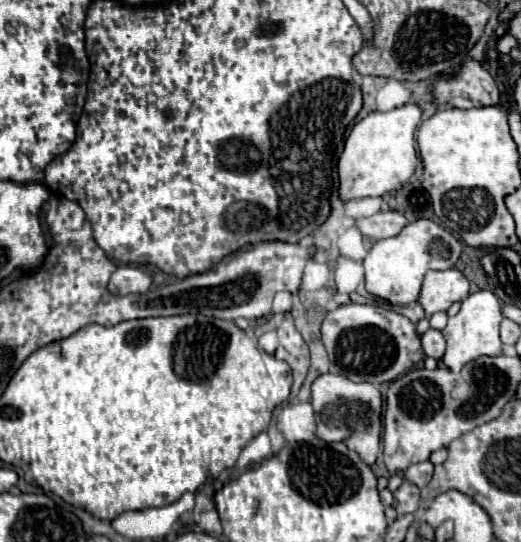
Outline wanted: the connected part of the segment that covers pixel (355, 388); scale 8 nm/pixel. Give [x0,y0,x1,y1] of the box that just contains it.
[312,373,382,465]

